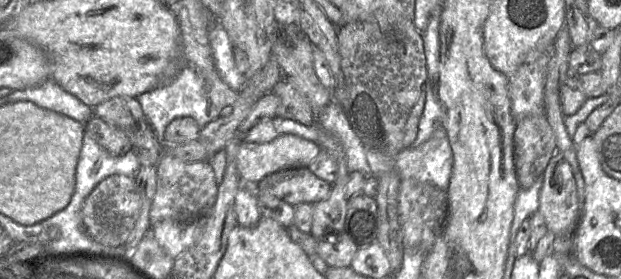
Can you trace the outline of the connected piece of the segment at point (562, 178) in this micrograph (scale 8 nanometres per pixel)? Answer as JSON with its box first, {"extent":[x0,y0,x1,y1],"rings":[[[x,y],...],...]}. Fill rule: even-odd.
{"extent":[538,152,579,235],"rings":[[[555,152],[542,175],[538,212],[548,232],[573,235],[579,222],[577,186],[568,161]]]}

